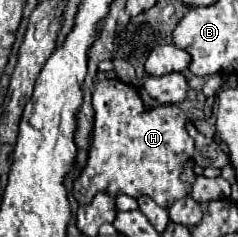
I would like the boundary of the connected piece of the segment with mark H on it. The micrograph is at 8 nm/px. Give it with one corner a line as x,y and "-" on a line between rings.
113,78
113,80
99,80
93,84
93,110
95,110
95,122
93,122
87,164
73,182
73,196
79,204
91,202
97,192
107,192
111,196
127,194
131,198
149,196
163,208
169,208
179,198
189,196
191,184
195,180
193,140
185,130
187,118
179,106
169,104
169,106
157,106
151,112
143,112
143,104
137,90

